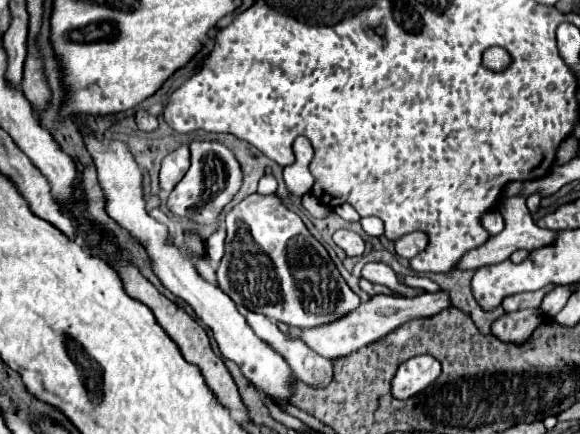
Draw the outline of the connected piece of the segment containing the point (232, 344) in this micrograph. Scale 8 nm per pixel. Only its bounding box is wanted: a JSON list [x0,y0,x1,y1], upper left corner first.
[84,129,292,407]

